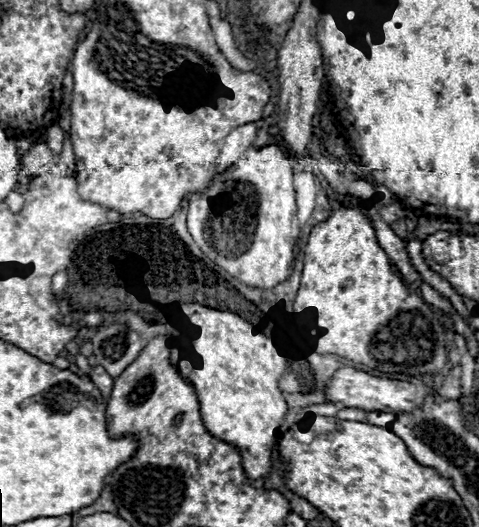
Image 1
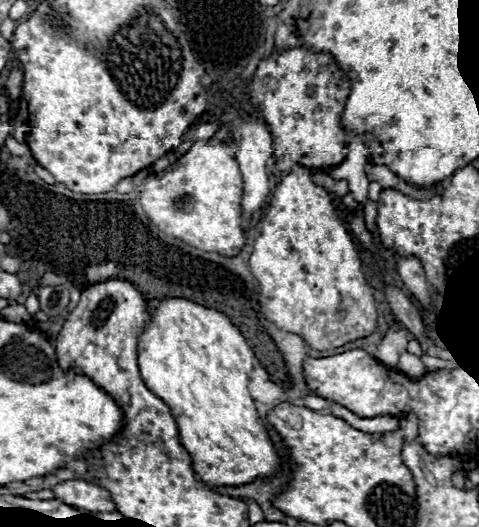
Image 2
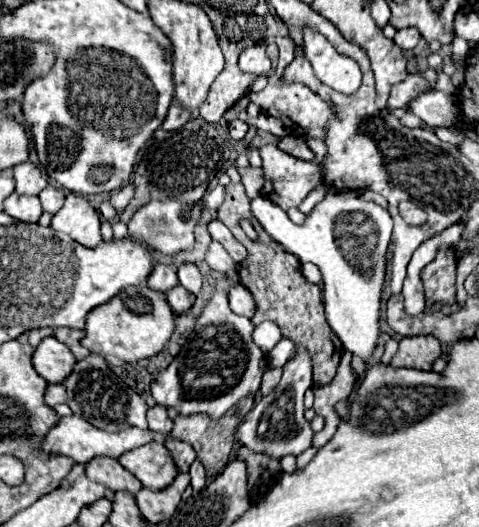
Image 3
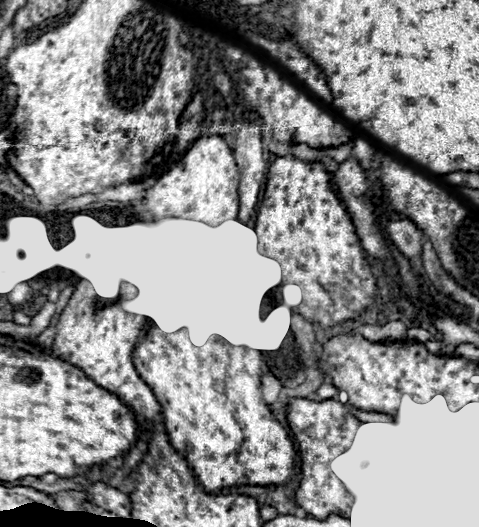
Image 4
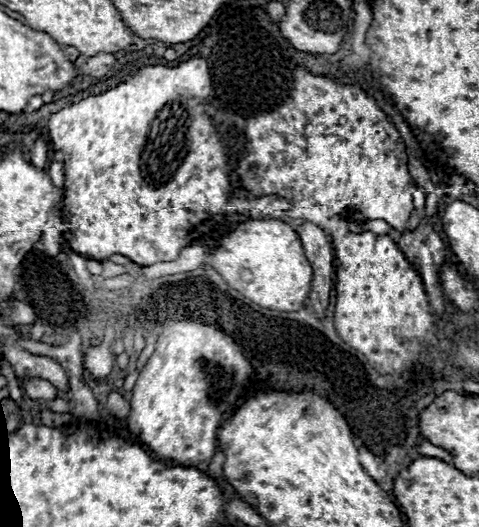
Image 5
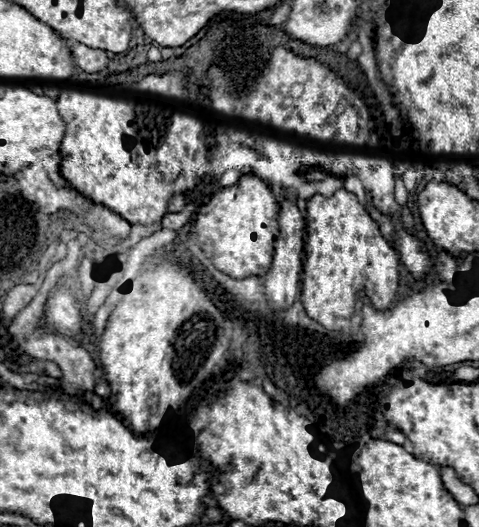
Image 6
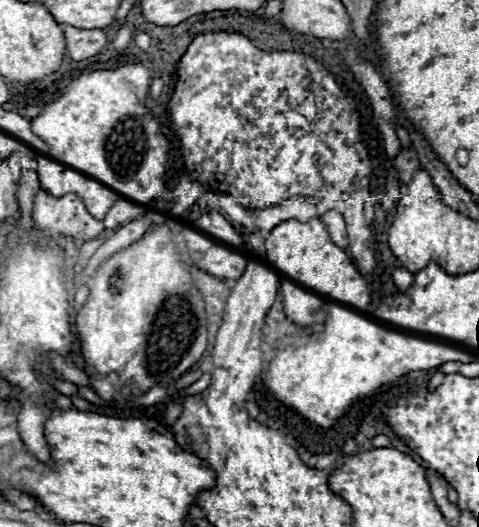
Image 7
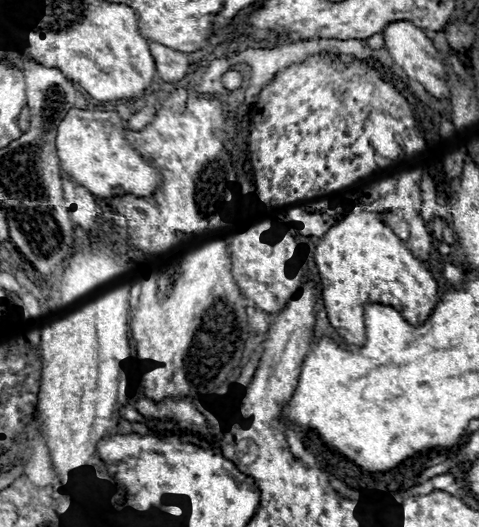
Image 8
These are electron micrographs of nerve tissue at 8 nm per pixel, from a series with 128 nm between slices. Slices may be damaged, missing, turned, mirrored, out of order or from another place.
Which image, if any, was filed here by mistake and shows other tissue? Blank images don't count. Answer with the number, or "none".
3

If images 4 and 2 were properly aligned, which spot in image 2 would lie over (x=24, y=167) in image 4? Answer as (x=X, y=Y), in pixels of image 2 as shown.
(x=46, y=155)

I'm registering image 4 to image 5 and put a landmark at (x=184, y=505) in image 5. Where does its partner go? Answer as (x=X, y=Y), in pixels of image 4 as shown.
(x=122, y=437)

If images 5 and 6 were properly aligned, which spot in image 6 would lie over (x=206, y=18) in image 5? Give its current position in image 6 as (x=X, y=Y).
(x=192, y=18)

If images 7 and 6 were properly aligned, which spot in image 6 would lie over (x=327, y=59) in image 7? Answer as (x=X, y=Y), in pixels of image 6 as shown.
(x=353, y=60)

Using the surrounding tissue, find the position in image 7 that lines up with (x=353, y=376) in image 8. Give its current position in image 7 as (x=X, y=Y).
(x=308, y=350)

